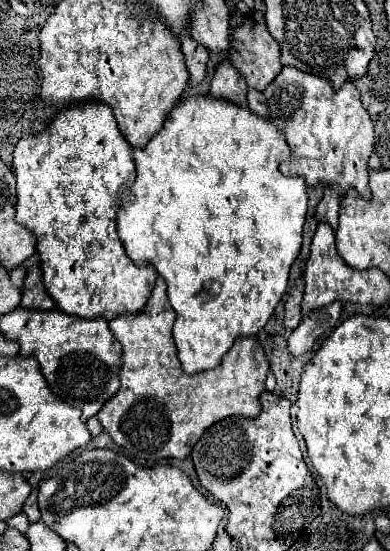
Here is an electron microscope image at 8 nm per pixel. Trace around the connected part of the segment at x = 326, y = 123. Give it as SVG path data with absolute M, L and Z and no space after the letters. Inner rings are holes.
M284 67L284 69L278 73L278 77L276 77L276 79L264 89L264 97L266 97L268 107L270 107L270 119L280 127L280 131L286 135L286 141L288 141L288 145L290 145L288 169L280 169L284 175L300 175L300 177L306 179L306 183L308 183L310 187L316 187L318 183L322 183L322 185L338 185L342 193L348 191L350 187L354 187L364 199L370 199L370 187L368 187L368 159L370 159L370 155L372 155L372 151L374 151L374 125L372 125L372 119L370 119L368 111L362 107L362 103L360 103L360 95L358 95L358 89L354 87L352 81L346 81L340 89L334 89L332 83L330 83L328 79L324 81L324 79L318 77L318 75L302 73L302 71L292 69L292 67Z

